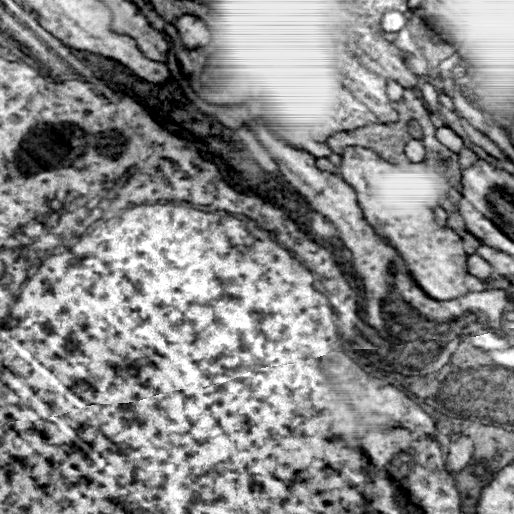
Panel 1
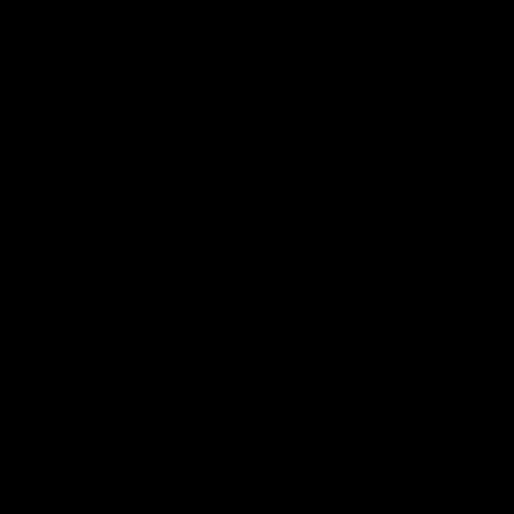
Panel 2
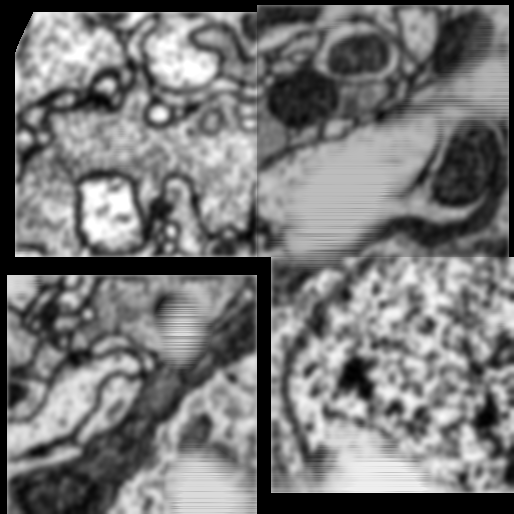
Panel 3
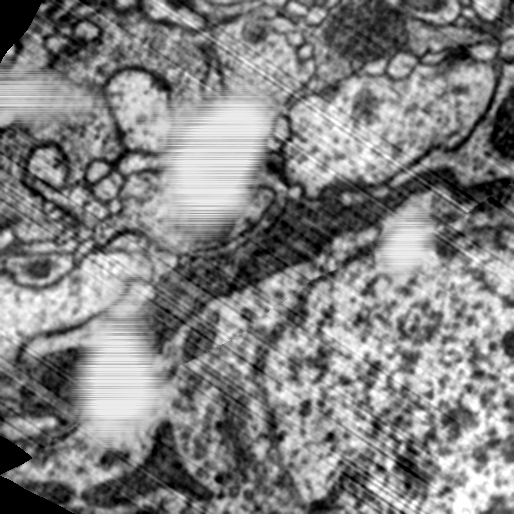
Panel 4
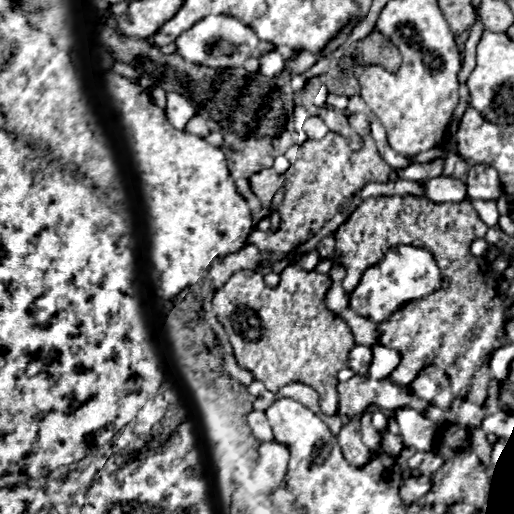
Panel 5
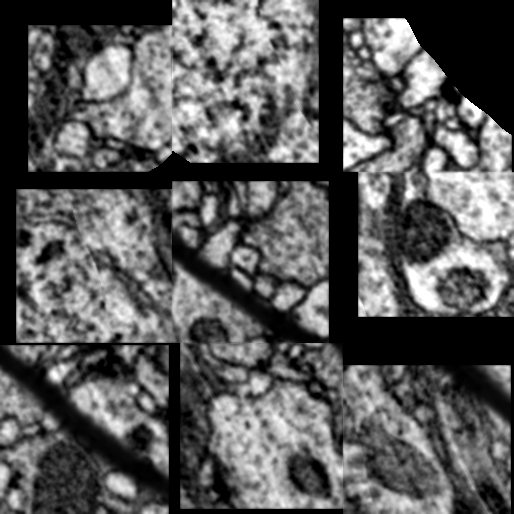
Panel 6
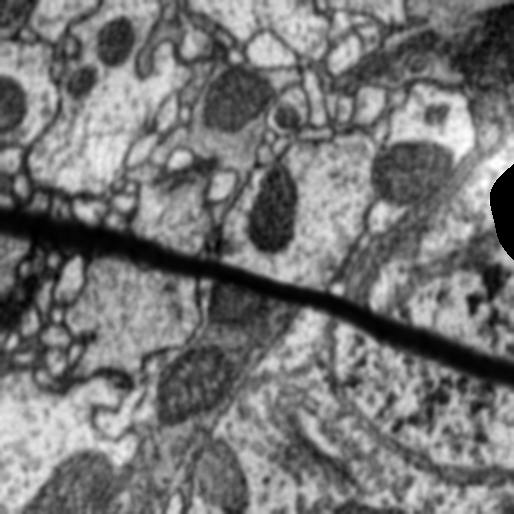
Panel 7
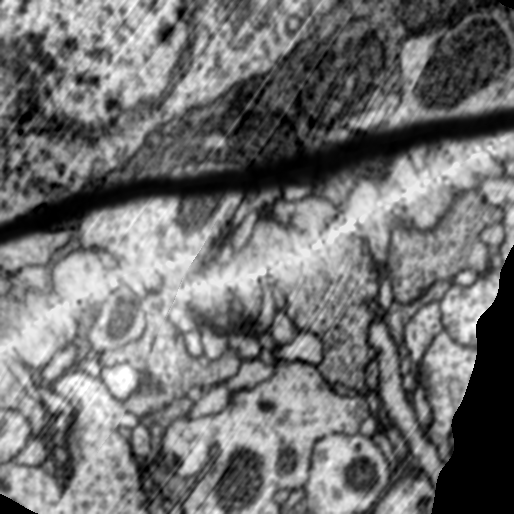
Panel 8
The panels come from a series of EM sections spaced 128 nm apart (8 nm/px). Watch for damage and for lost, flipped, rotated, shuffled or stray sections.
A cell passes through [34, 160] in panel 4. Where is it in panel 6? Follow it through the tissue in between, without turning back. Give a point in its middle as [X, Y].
[262, 189]

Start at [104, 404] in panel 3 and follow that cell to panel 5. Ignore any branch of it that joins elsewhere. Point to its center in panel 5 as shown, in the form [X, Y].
[261, 429]

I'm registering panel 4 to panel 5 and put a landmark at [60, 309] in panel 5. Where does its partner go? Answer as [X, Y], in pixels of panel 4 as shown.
[405, 364]

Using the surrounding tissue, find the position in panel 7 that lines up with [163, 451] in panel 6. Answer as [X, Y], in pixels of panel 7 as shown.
[80, 45]

